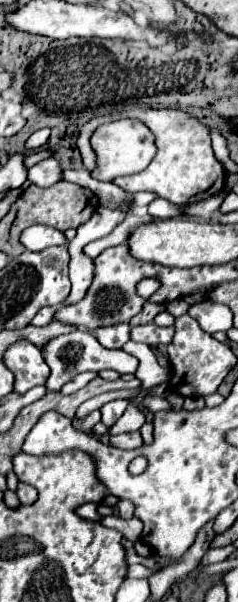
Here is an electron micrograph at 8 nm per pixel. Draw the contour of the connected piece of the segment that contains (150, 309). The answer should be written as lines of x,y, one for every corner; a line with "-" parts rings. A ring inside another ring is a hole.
148,302
148,304
142,308
142,312
136,314
136,316
130,320
130,326
150,324
150,322
156,318
156,314
160,314
160,312
164,312
164,310
166,310
164,304
150,304
150,302

